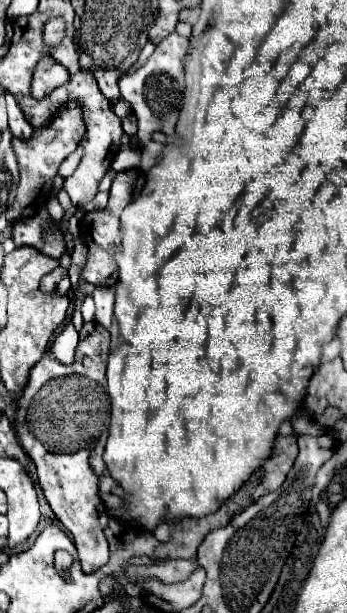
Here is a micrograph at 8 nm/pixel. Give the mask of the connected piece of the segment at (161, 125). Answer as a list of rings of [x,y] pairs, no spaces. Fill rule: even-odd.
[[[175,32],[169,34],[153,52],[153,56],[137,70],[133,70],[131,74],[125,74],[119,80],[119,90],[121,96],[131,102],[133,112],[137,116],[139,122],[139,130],[137,136],[141,140],[141,144],[149,144],[151,142],[151,134],[155,130],[167,134],[169,138],[175,134],[175,122],[179,116],[179,108],[181,108],[181,100],[183,100],[183,90],[185,90],[185,80],[183,80],[183,56],[189,48],[189,40],[177,36]]]

